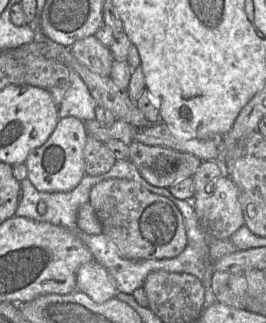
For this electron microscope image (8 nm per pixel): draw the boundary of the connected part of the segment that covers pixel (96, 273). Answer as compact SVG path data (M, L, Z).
M95 259L77 270L76 290L86 294L96 303L105 303L119 292L113 276Z

